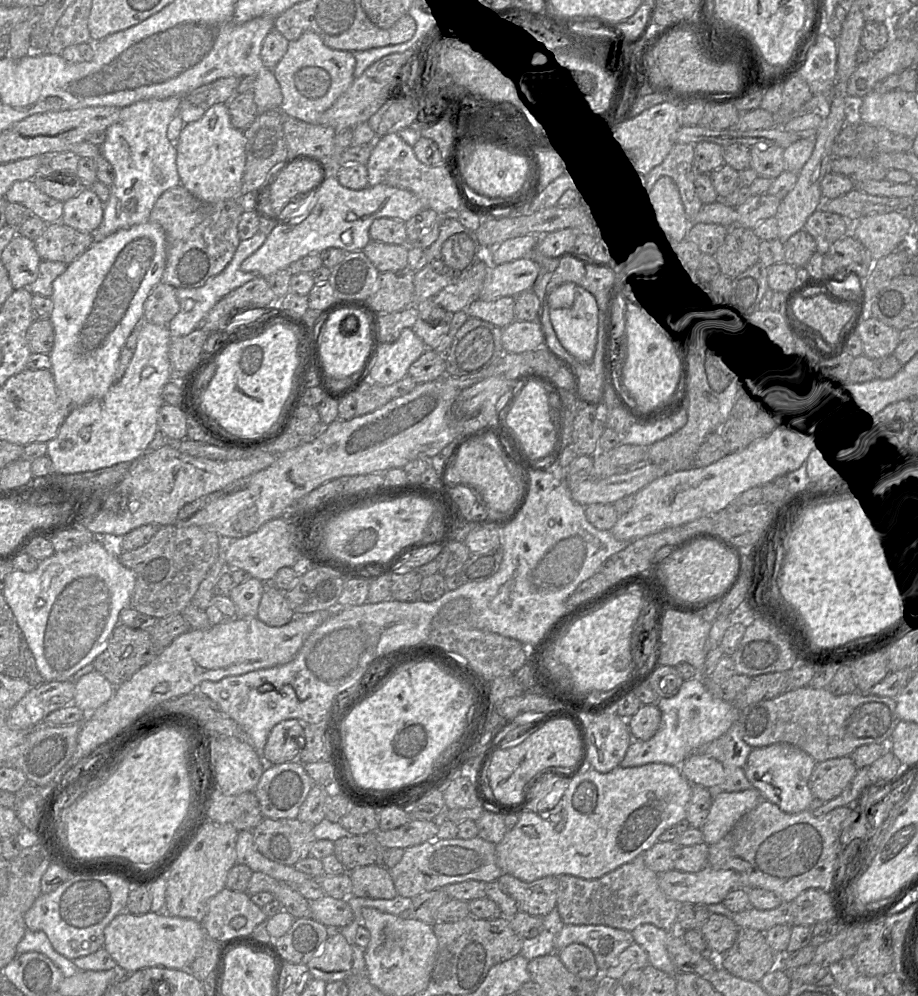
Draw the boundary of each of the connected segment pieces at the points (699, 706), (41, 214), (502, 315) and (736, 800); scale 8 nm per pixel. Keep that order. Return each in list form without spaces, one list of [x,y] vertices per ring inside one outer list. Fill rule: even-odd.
[[[702,679],[684,680],[674,696],[659,698],[656,703],[661,712],[658,731],[647,741],[633,740],[620,767],[631,768],[649,763],[680,766],[689,755],[702,751],[703,746],[717,740],[729,730],[739,719],[740,710],[732,702],[712,696]]]
[[[33,179],[17,181],[5,194],[7,202],[16,202],[27,207],[32,215],[47,224],[61,220],[64,202],[58,201],[37,188]]]
[[[515,297],[496,300],[476,299],[466,308],[469,317],[479,318],[499,328],[505,328],[515,320]]]
[[[757,788],[717,795],[702,825],[704,840],[715,843],[723,838],[745,813],[755,808],[763,799],[764,796]]]

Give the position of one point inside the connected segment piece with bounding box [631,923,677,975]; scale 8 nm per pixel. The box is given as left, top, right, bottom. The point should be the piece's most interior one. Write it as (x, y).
(652, 939)

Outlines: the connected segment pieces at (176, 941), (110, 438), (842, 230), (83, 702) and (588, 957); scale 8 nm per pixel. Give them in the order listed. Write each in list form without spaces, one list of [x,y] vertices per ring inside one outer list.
[[[128,911],[118,914],[104,929],[103,948],[116,961],[122,974],[131,974],[147,967],[189,969],[207,937],[201,923],[166,912],[134,915]]]
[[[143,314],[136,349],[121,380],[116,381],[101,399],[73,408],[57,436],[47,442],[47,456],[54,474],[96,471],[136,461],[148,452],[148,446],[158,431],[158,414],[164,404],[162,390],[171,381],[171,340],[167,326],[149,323]]]
[[[817,209],[807,218],[802,230],[813,238],[816,252],[823,255],[833,242],[849,234],[849,222],[839,214]]]
[[[93,670],[75,680],[73,704],[85,713],[91,713],[112,697],[114,689],[100,672]]]
[[[572,943],[558,954],[568,971],[583,979],[598,979],[600,970],[590,948],[583,944]]]

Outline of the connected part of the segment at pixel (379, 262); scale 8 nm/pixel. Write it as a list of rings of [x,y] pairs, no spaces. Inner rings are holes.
[[[371,240],[363,252],[380,273],[408,267],[409,247],[407,244],[389,244]]]

